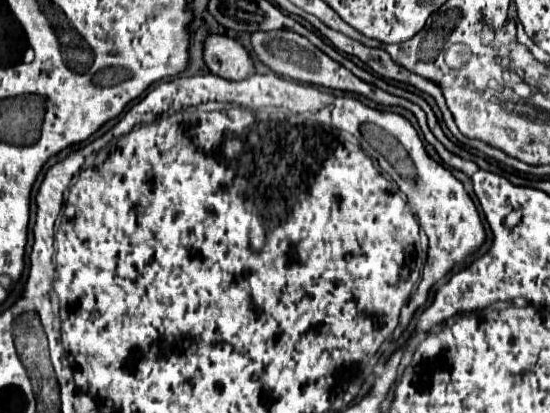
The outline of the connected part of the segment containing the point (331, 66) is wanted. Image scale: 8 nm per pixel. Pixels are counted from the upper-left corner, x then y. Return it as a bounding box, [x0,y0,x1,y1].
[252,30,478,176]

